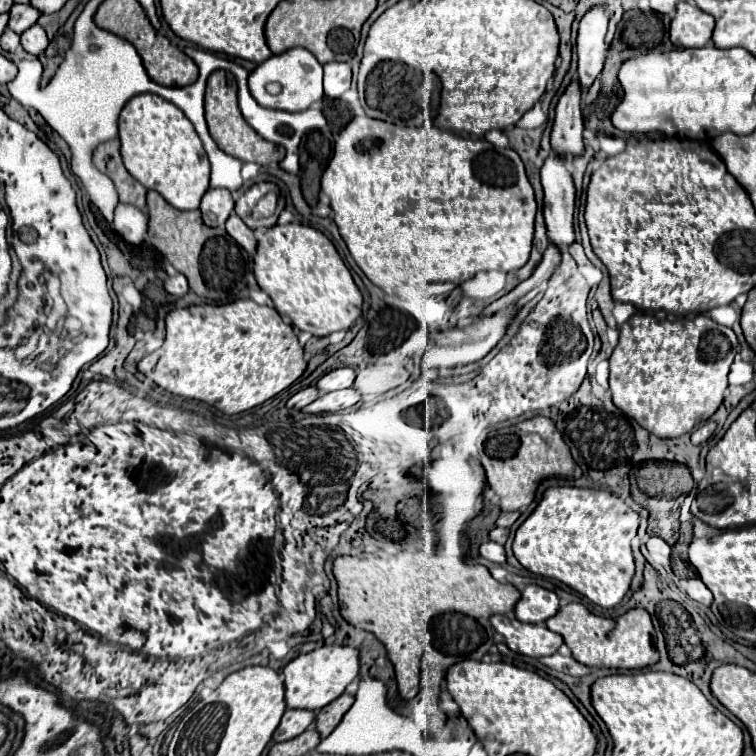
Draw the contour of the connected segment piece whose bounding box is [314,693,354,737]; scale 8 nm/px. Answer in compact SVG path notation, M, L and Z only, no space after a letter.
M344 693L340 695L338 701L332 701L330 705L326 705L322 711L318 711L316 715L316 731L320 733L320 737L328 737L340 723L340 719L346 715L346 711L352 707L354 697Z

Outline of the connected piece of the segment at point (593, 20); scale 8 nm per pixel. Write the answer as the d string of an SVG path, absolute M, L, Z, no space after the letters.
M594 7L580 21L576 53L578 53L578 83L582 83L584 91L594 83L594 79L602 71L602 55L608 49L604 41L606 27L608 15L602 7Z

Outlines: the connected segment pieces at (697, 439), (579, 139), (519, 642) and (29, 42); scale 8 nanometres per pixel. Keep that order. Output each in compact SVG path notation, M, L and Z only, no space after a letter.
M708 421L708 423L704 423L702 427L698 427L694 433L692 433L692 443L694 445L702 445L712 433L714 433L714 429L716 429L716 423L714 421Z
M572 81L556 105L552 127L552 151L562 157L578 157L584 153L584 121L580 111L580 85Z
M494 615L490 623L500 635L504 635L506 645L512 651L528 657L538 659L544 655L554 655L558 647L564 643L562 637L550 631L548 627L520 623L514 615Z
M38 23L32 25L30 29L26 29L26 31L20 35L20 39L22 39L22 47L24 47L28 53L32 53L32 55L40 55L40 53L44 53L46 47L48 47L46 31L44 31Z

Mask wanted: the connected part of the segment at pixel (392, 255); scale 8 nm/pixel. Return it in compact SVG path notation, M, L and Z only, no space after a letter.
M356 117L342 133L336 136L334 143L334 157L328 163L324 175L322 175L322 191L330 197L334 207L334 221L340 229L342 239L346 241L354 261L364 271L364 275L378 285L382 291L392 295L392 283L400 281L400 267L402 271L412 269L416 275L420 275L424 281L450 281L454 285L460 285L468 279L472 279L478 271L514 271L526 265L530 257L532 247L532 235L534 235L534 215L536 215L536 201L534 201L534 189L526 177L524 163L520 155L510 147L494 147L486 139L464 139L454 133L442 131L434 125L421 125L420 127L404 127L404 125L392 125L386 121L370 119L370 117Z

